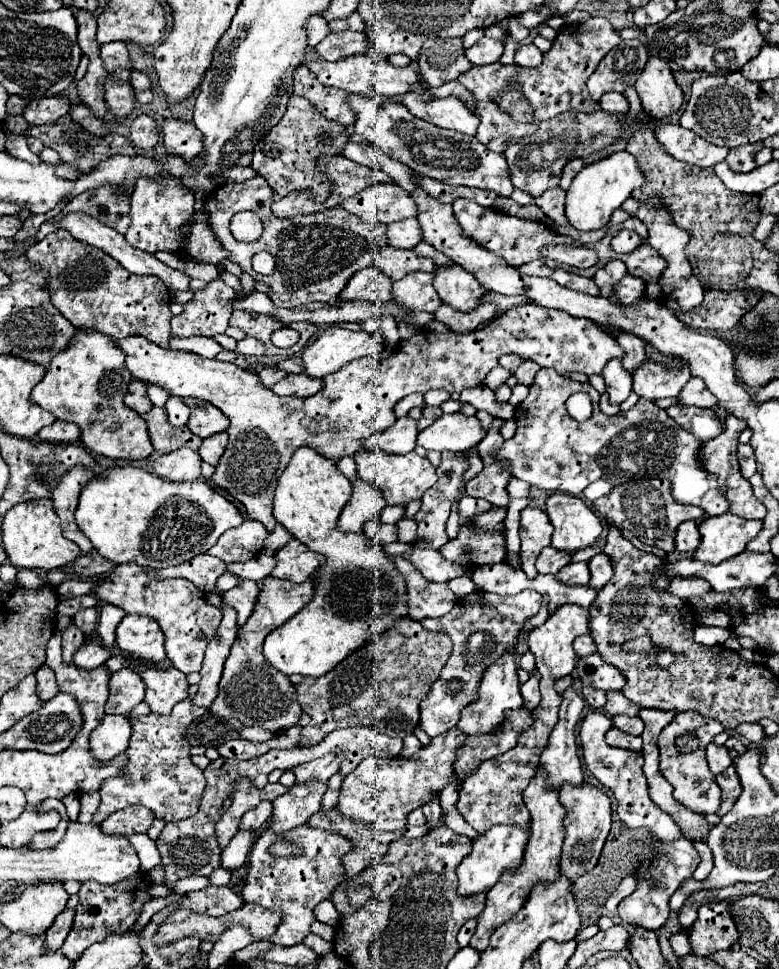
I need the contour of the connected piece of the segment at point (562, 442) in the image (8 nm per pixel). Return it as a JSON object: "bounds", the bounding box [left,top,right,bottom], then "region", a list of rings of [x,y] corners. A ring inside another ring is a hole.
{"bounds":[499,368,729,516],"region":[[[541,368],[529,388],[529,396],[515,408],[515,422],[517,432],[503,444],[499,456],[511,462],[515,478],[531,486],[577,496],[595,480],[607,480],[617,486],[625,484],[627,476],[661,480],[667,476],[677,502],[699,506],[707,516],[727,512],[729,504],[723,494],[719,494],[717,480],[697,464],[701,442],[693,434],[681,430],[653,400],[639,398],[631,410],[605,416],[599,410],[599,394],[591,384],[573,382],[553,368]],[[575,392],[585,392],[593,400],[593,416],[585,422],[573,420],[565,410],[565,400]]]}

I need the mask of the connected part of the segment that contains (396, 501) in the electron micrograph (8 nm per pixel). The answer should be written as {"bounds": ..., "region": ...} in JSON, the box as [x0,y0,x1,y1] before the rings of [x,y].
{"bounds":[355,450,437,506],"region":[[[381,450],[357,452],[355,454],[355,464],[357,464],[359,478],[365,480],[371,486],[377,486],[389,506],[405,506],[413,500],[419,500],[425,494],[425,490],[429,490],[437,482],[435,466],[427,458],[417,456],[415,452],[409,452],[405,456],[385,454]]]}

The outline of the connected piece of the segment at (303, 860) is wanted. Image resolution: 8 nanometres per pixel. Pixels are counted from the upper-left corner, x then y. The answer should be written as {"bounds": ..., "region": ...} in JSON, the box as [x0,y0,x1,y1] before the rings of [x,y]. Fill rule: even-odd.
{"bounds":[243,824,349,946],"region":[[[307,824],[285,832],[283,836],[275,836],[271,830],[265,830],[253,850],[249,854],[249,874],[243,888],[243,900],[251,904],[259,904],[269,910],[281,912],[281,924],[277,926],[277,934],[269,936],[271,942],[281,946],[295,946],[311,932],[311,924],[315,922],[313,908],[331,896],[333,886],[339,884],[345,874],[341,866],[341,856],[349,852],[349,840],[337,834],[329,834],[319,828],[309,828]],[[275,842],[291,842],[301,848],[303,854],[299,856],[273,856],[269,848]]]}

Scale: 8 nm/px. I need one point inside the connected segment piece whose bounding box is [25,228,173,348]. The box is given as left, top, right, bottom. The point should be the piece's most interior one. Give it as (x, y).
(93, 291)

